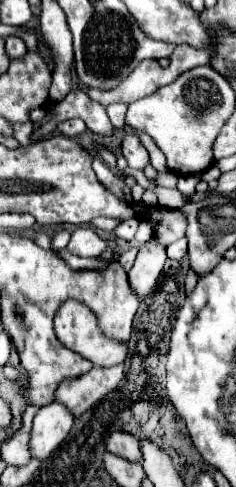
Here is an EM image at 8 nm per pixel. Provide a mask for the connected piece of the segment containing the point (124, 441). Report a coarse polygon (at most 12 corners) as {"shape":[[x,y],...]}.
{"shape":[[122,429],[110,433],[106,449],[118,457],[138,461],[138,437]]}

